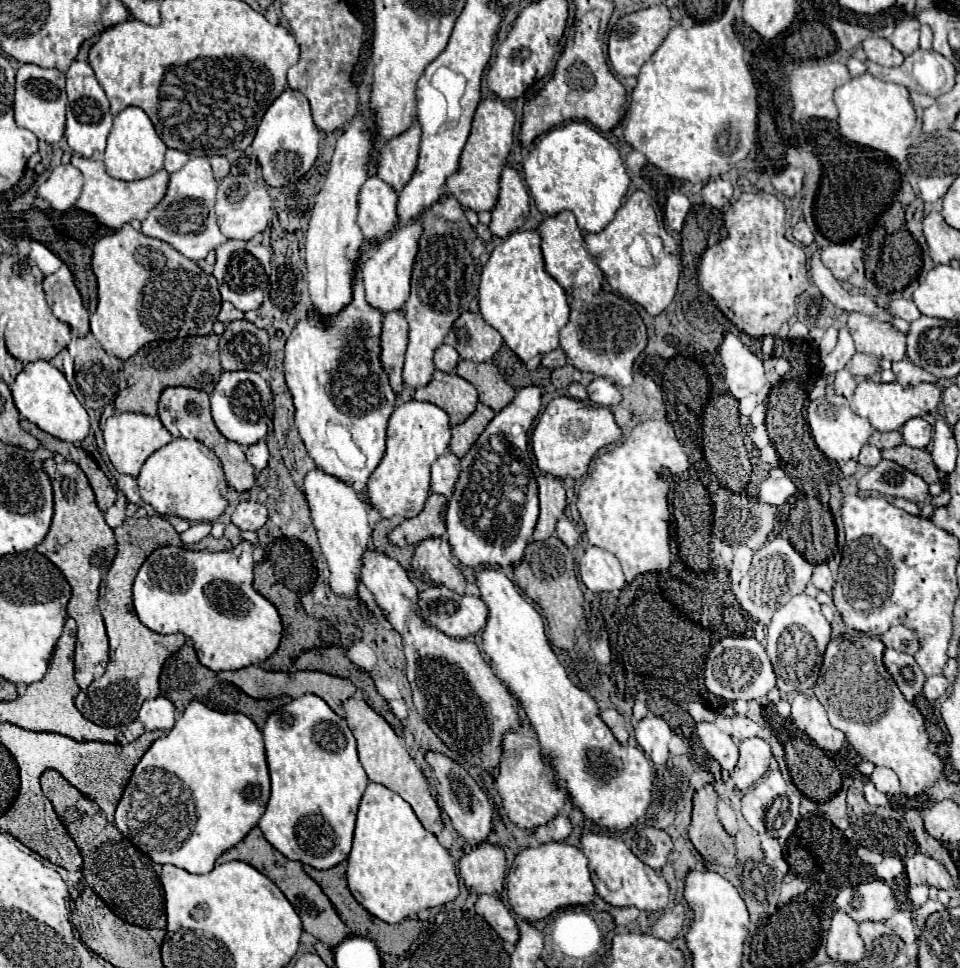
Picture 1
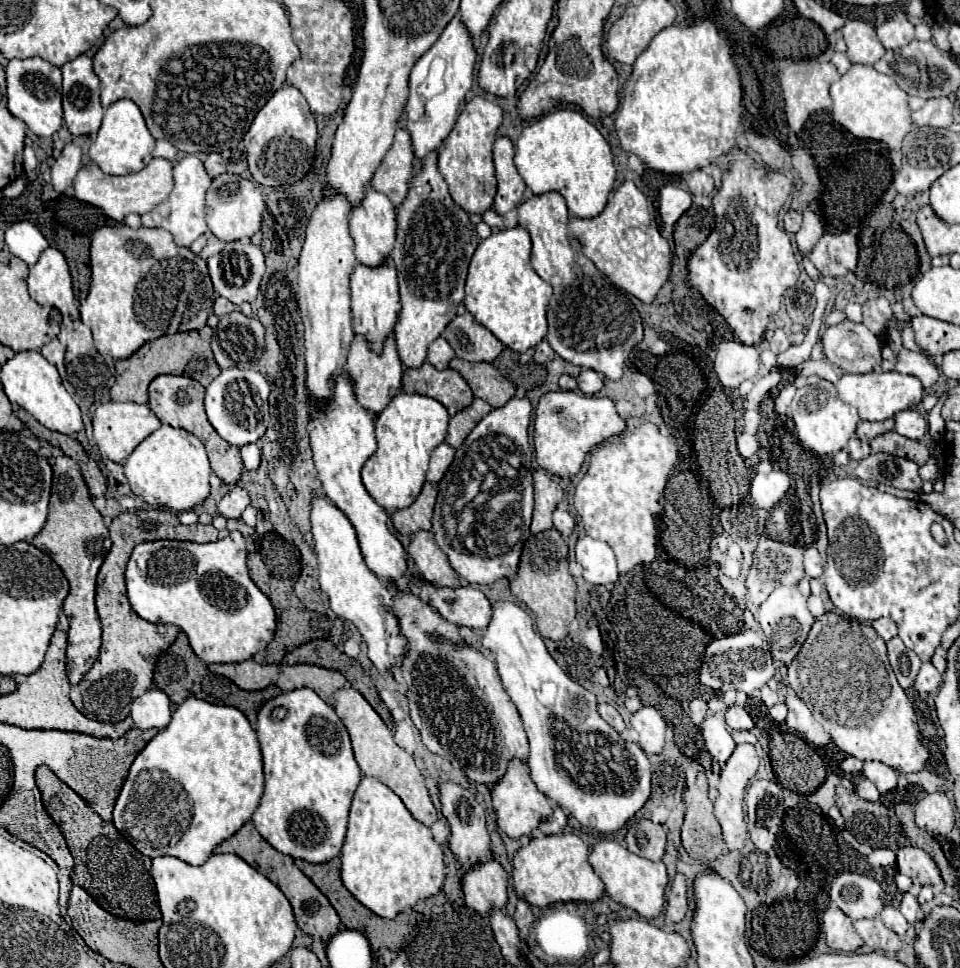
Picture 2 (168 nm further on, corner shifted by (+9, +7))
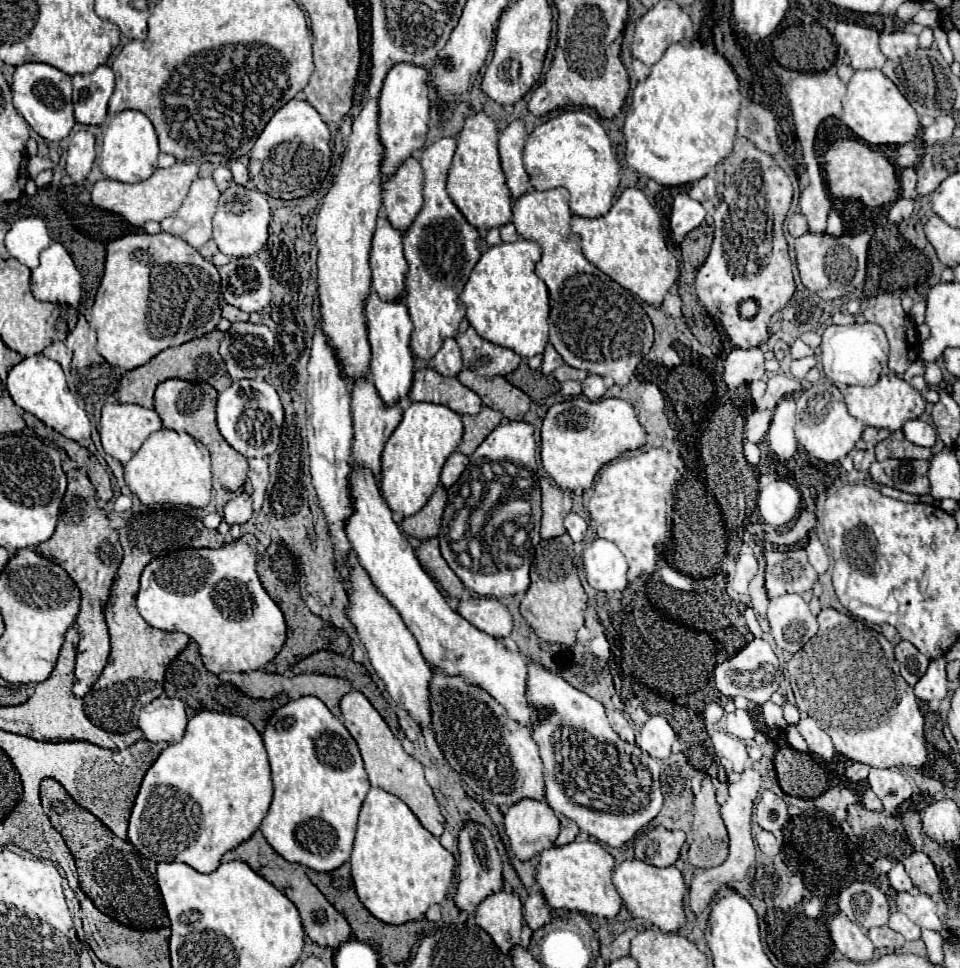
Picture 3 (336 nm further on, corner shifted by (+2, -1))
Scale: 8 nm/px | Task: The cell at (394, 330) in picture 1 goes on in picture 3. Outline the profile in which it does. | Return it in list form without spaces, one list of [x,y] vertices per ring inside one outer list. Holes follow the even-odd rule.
[[[368,377],[356,379],[356,383],[352,385],[352,423],[354,423],[354,445],[352,445],[352,459],[360,465],[372,471],[376,483],[380,483],[380,455],[382,449],[386,445],[386,441],[390,439],[390,435],[394,433],[394,429],[398,427],[402,419],[402,405],[394,403],[392,407],[384,405],[384,401],[380,399],[376,387],[372,385],[372,381]]]

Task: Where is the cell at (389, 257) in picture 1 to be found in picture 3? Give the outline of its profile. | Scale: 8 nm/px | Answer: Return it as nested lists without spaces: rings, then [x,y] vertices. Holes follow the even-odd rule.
[[[376,291],[368,295],[364,309],[366,309],[366,319],[368,319],[368,341],[372,345],[372,363],[370,363],[372,383],[380,399],[386,405],[394,405],[406,399],[412,387],[412,377],[414,377],[414,355],[410,349],[412,321],[402,301],[394,301],[394,303],[380,301]]]

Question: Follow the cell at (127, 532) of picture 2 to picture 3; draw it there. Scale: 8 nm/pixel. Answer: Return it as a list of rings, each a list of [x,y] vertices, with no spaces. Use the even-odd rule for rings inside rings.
[[[180,507],[148,509],[134,515],[124,527],[118,529],[120,543],[124,549],[124,559],[118,569],[118,577],[112,587],[112,595],[106,603],[106,623],[110,629],[112,653],[92,687],[92,695],[84,697],[86,717],[112,733],[128,733],[136,727],[140,709],[164,693],[164,673],[168,663],[188,645],[190,637],[184,633],[168,633],[152,629],[136,609],[136,593],[140,587],[140,575],[144,567],[158,555],[166,555],[176,549],[186,547],[210,547],[218,549],[224,545],[224,537],[216,529],[206,529],[198,517],[192,517]]]

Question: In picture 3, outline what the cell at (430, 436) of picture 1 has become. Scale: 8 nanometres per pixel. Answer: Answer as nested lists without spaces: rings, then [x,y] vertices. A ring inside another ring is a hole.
[[[410,403],[404,409],[402,421],[388,439],[384,451],[382,451],[382,481],[380,481],[380,491],[384,501],[392,511],[400,511],[406,517],[418,513],[434,493],[440,481],[440,471],[450,457],[450,453],[456,451],[458,443],[462,441],[462,419],[458,413],[448,409],[446,405],[436,405],[436,403]]]

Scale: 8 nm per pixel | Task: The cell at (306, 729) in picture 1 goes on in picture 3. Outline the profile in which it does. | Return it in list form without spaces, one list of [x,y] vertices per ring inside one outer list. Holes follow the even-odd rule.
[[[300,697],[288,701],[280,707],[266,725],[264,745],[270,757],[272,781],[274,781],[274,799],[268,815],[264,817],[260,831],[266,841],[280,853],[286,861],[310,867],[314,871],[334,871],[350,859],[352,841],[356,833],[356,819],[362,807],[362,801],[370,789],[368,775],[358,751],[354,737],[348,733],[344,723],[330,713],[330,709],[320,701],[310,697]]]

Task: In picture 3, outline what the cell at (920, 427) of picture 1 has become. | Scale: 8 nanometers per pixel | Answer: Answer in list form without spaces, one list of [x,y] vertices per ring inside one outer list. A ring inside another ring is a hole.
[[[912,419],[908,421],[904,427],[902,427],[904,435],[908,441],[912,441],[914,445],[920,445],[920,447],[932,447],[936,443],[936,429],[922,421],[922,419]]]

